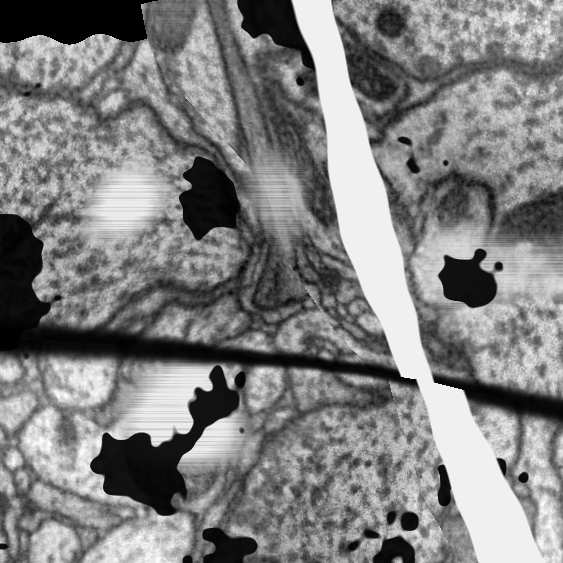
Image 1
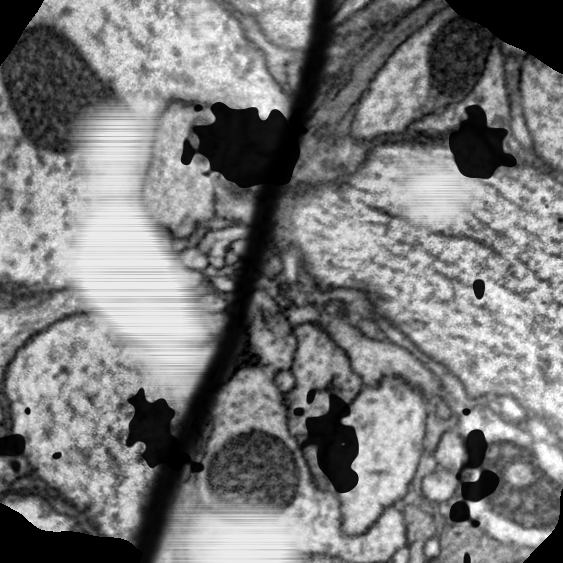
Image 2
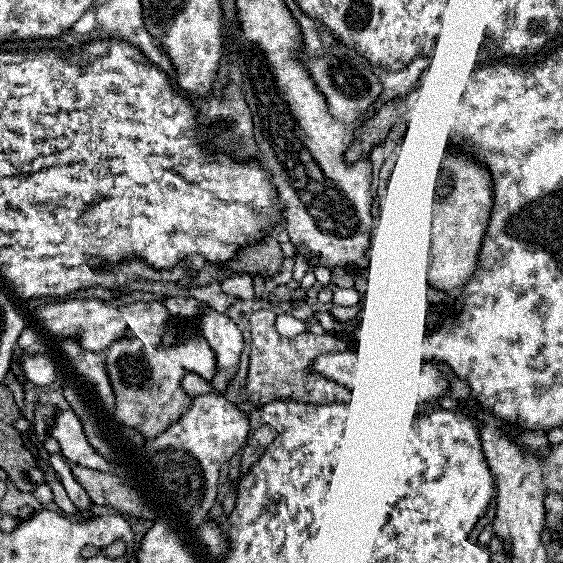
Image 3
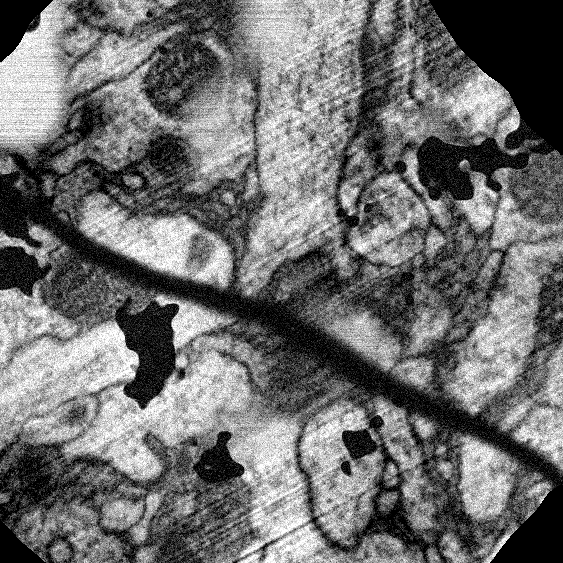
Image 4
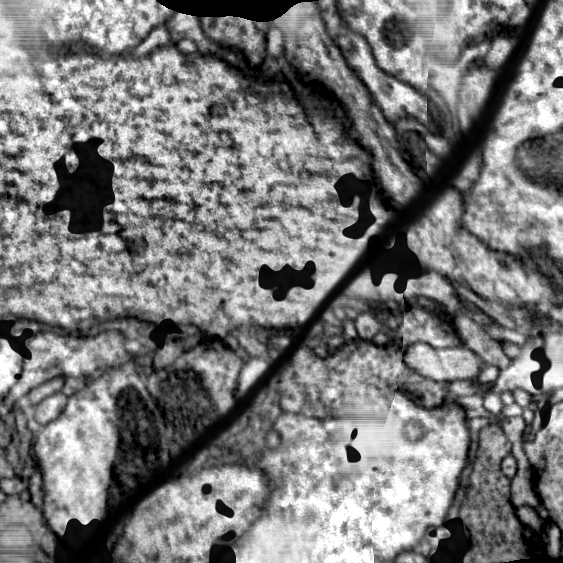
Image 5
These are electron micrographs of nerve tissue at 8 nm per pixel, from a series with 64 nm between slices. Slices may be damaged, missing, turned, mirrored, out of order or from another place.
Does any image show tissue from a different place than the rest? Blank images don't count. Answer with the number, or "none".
4

